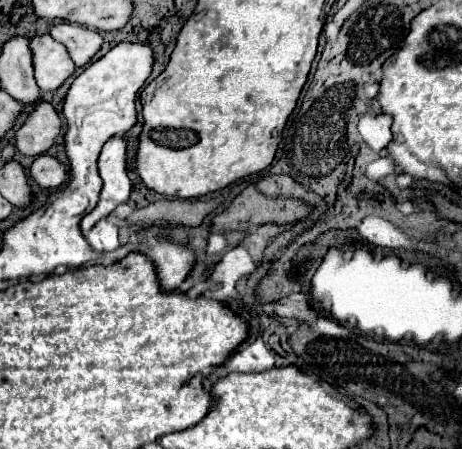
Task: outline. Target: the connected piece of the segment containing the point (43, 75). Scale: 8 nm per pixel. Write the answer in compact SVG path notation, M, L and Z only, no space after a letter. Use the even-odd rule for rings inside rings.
M50 35L30 37L30 51L36 83L42 91L58 89L74 73L76 65L70 61L66 47Z

